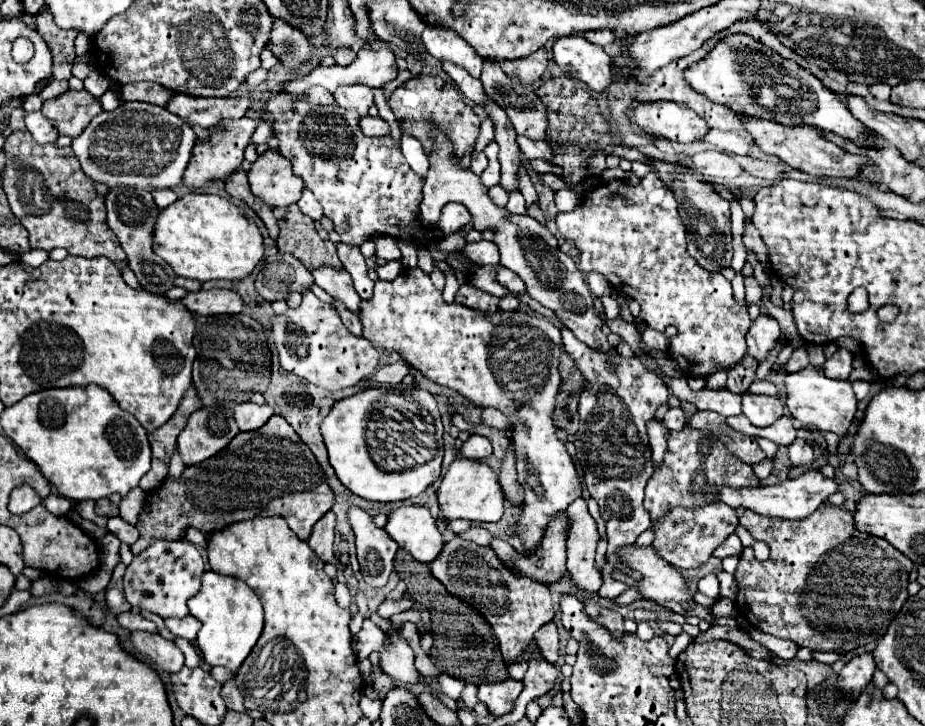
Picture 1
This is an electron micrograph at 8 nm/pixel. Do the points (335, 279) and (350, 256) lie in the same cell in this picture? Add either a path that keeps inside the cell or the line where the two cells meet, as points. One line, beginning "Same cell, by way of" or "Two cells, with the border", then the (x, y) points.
Two cells, with the border (344, 269), (351, 275), (355, 290), (357, 290), (357, 294), (361, 296), (362, 300)

